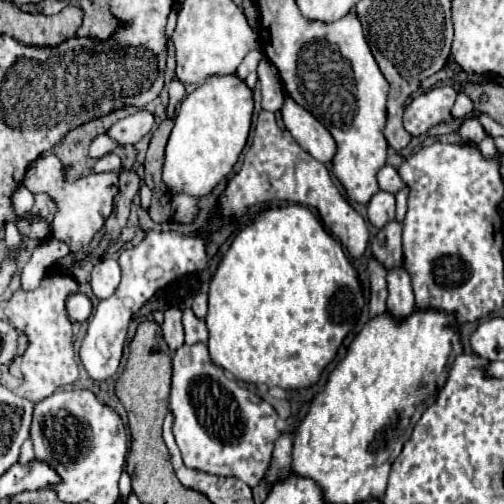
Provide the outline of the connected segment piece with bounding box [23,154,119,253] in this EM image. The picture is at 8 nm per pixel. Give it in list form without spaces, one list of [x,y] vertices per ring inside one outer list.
[[[43,155],[29,165],[23,185],[27,185],[27,189],[31,189],[33,193],[51,195],[51,199],[57,205],[57,215],[55,215],[51,233],[59,241],[65,241],[71,253],[79,253],[83,245],[91,243],[91,239],[105,225],[105,219],[111,215],[113,197],[119,191],[119,175],[117,173],[91,173],[73,183],[67,183],[62,167],[61,161],[55,155]]]

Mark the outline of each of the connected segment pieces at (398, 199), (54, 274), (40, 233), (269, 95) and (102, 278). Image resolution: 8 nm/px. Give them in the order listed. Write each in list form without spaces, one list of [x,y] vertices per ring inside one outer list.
[[[403,187],[397,195],[395,195],[395,203],[397,203],[397,213],[395,213],[395,219],[401,221],[405,217],[405,211],[407,211],[407,187]]]
[[[49,267],[37,289],[25,291],[23,287],[19,287],[7,301],[5,317],[13,323],[13,327],[17,327],[17,331],[23,331],[29,339],[29,345],[21,359],[23,385],[17,389],[17,395],[29,401],[39,401],[43,397],[53,395],[59,387],[73,385],[77,381],[79,365],[75,361],[75,351],[73,351],[73,329],[65,311],[67,295],[77,291],[79,283],[71,275]]]
[[[29,215],[19,219],[19,231],[27,237],[39,237],[39,239],[47,239],[49,237],[49,225],[43,219],[31,219],[29,223]]]
[[[263,57],[257,73],[259,73],[259,81],[261,81],[261,107],[265,111],[273,111],[273,113],[279,111],[283,107],[285,89],[279,81],[275,65],[271,65],[271,61],[267,61]]]
[[[115,259],[99,261],[91,273],[91,289],[95,297],[107,299],[111,293],[115,293],[119,279],[121,279],[121,269]]]

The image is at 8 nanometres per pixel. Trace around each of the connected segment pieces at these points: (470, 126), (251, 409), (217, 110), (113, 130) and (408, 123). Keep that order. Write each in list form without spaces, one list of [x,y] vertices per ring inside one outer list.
[[[477,119],[465,121],[459,133],[463,135],[463,139],[465,139],[465,141],[469,141],[469,143],[475,143],[475,145],[477,145],[477,143],[479,143],[479,141],[485,137],[485,129],[479,125],[479,121],[477,121]]]
[[[195,343],[195,345],[183,345],[173,353],[173,383],[171,383],[171,411],[175,415],[173,423],[173,435],[175,443],[181,451],[183,463],[189,469],[197,469],[211,475],[223,475],[223,477],[235,477],[247,483],[249,487],[255,487],[261,483],[267,465],[271,461],[273,443],[279,437],[277,431],[277,411],[263,401],[261,397],[255,397],[245,387],[241,389],[237,381],[227,379],[225,371],[209,359],[207,345]]]
[[[235,75],[209,77],[201,87],[197,87],[191,95],[187,95],[179,107],[173,131],[165,147],[163,183],[167,185],[169,193],[185,193],[191,197],[209,195],[231,173],[233,165],[237,163],[249,137],[251,117],[253,117],[253,93],[245,85],[245,81],[241,81]]]
[[[137,111],[117,123],[113,123],[107,135],[119,145],[135,145],[141,141],[153,127],[153,115],[147,111]]]
[[[451,85],[431,87],[425,93],[413,97],[413,101],[405,107],[403,125],[411,135],[421,135],[429,127],[447,121],[451,105],[455,103],[457,91]]]

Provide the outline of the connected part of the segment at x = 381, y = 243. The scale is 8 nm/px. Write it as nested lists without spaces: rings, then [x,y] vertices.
[[[391,221],[387,223],[377,237],[371,241],[373,257],[387,269],[397,269],[399,261],[403,261],[403,249],[401,249],[401,223]]]

